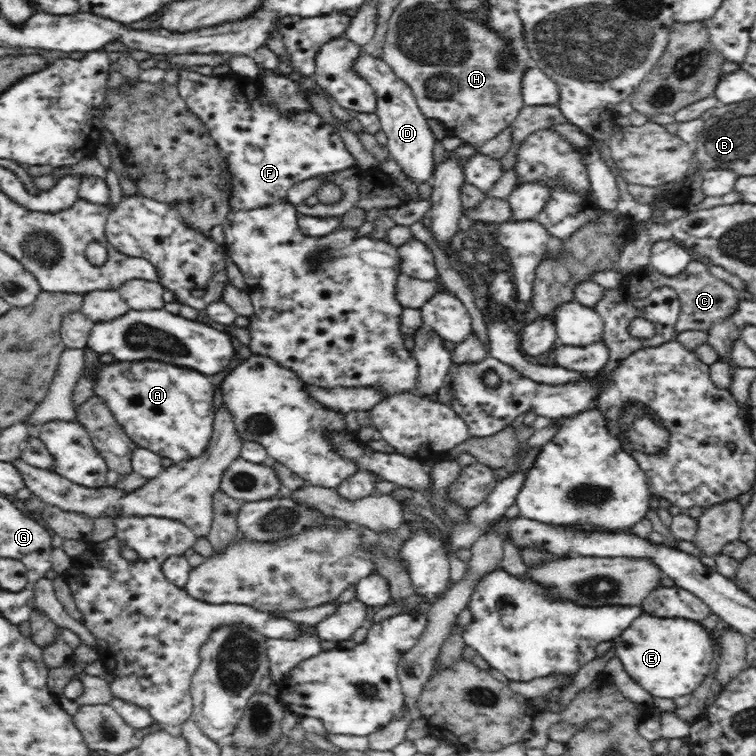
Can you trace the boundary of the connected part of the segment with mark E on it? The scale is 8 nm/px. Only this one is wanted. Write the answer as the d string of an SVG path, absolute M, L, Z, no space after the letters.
M642 612L631 626L624 630L616 639L613 640L615 646L615 656L622 661L624 669L630 674L644 690L650 692L658 698L678 698L684 694L691 694L692 691L704 680L710 662L715 640L712 634L706 632L703 626L695 620L685 618L658 618L647 612Z

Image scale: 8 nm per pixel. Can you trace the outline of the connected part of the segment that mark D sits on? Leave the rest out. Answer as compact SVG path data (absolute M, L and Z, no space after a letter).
M363 50L352 65L353 71L366 80L375 90L378 98L376 114L378 115L382 132L387 136L387 146L390 155L404 174L417 185L431 182L435 172L434 144L437 138L429 128L428 118L423 115L416 102L412 89L402 79L394 74L392 68L381 58L370 56Z

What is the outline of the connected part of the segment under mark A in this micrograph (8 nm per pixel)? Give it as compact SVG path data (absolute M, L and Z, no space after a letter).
M140 360L140 362L112 362L103 364L96 371L94 395L100 397L112 415L122 426L127 437L138 447L155 452L158 456L170 458L175 463L192 460L200 456L213 436L213 420L215 386L211 378L196 370L180 366L172 366L158 360Z

